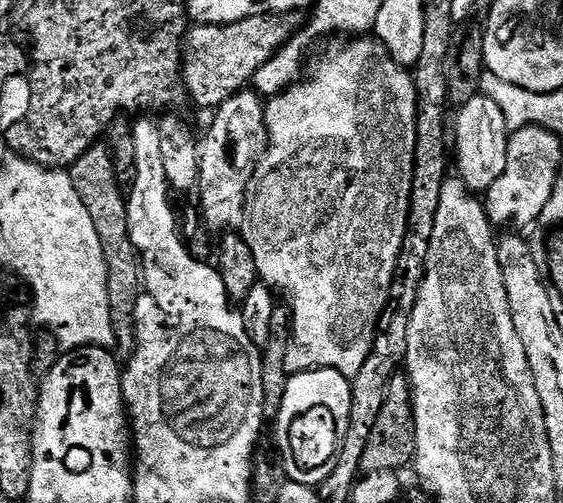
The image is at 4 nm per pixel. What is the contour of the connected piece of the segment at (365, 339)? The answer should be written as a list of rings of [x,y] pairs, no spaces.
[[[355,37],[343,42],[347,43],[341,44],[339,51],[331,51],[316,61],[307,83],[296,82],[280,91],[278,95],[266,100],[263,116],[267,122],[267,149],[256,165],[253,177],[247,186],[241,234],[243,240],[249,245],[249,249],[253,249],[260,280],[276,292],[288,291],[292,301],[295,302],[293,334],[285,357],[285,369],[288,376],[302,371],[330,369],[336,376],[350,381],[357,377],[357,373],[361,373],[361,365],[365,365],[375,344],[375,332],[379,330],[379,319],[388,305],[391,282],[395,276],[405,229],[409,221],[409,201],[413,189],[413,165],[417,149],[419,98],[415,88],[414,74],[402,63],[398,63],[387,52],[387,46],[380,43],[378,39]]]

